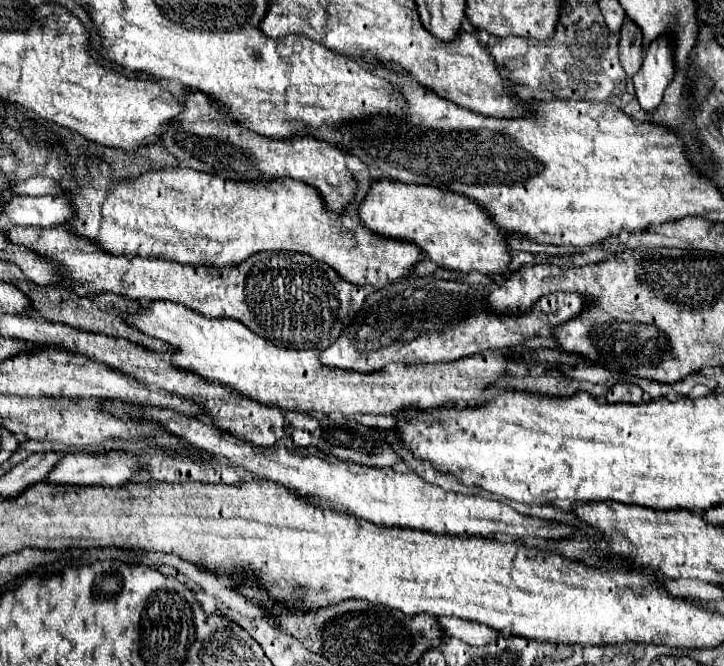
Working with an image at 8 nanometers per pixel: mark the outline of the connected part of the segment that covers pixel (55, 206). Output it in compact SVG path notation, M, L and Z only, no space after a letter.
M11 196L3 208L13 226L65 226L73 218L69 200L55 196Z

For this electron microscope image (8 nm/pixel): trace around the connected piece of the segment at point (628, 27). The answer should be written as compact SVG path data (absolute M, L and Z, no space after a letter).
M627 16L619 34L619 58L629 76L633 76L643 62L643 34L639 26Z

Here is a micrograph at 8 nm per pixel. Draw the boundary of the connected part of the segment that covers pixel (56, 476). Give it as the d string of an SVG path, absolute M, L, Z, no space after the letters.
M111 452L107 456L67 454L47 474L45 482L55 486L121 486L137 474L131 456Z

